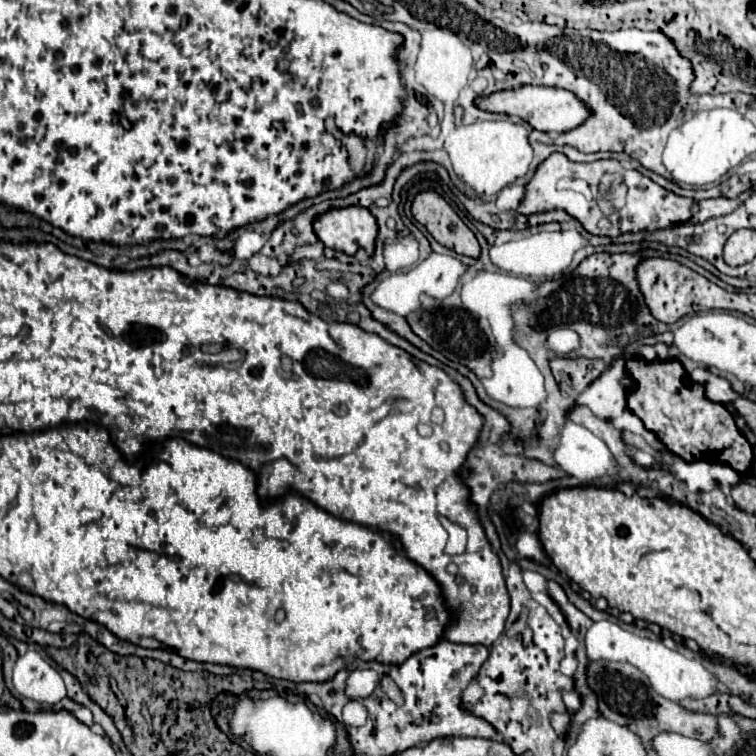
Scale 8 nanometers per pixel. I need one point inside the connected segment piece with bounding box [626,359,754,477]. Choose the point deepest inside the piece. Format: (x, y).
(670, 404)

